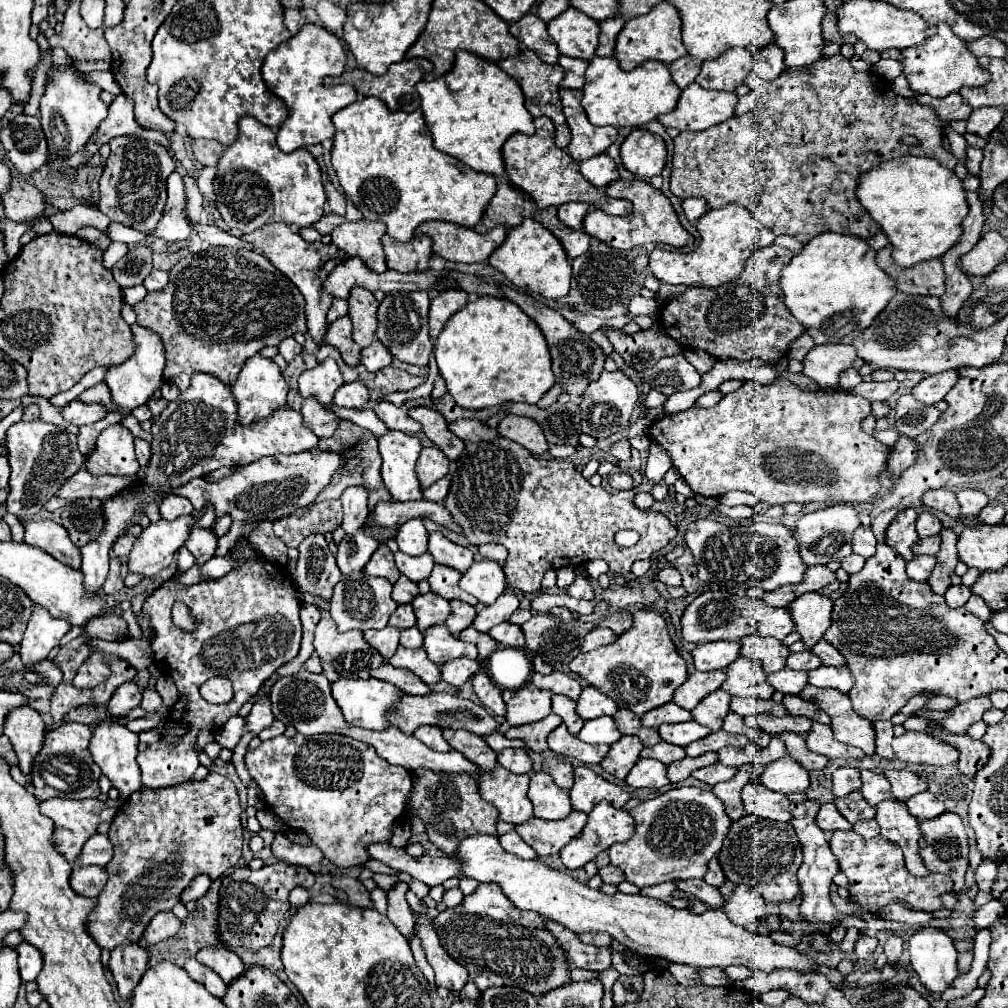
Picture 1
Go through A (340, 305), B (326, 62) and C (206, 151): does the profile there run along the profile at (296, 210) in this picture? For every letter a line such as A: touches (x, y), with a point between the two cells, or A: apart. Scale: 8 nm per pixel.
A: apart
B: touches (285, 151)
C: touches (220, 156)

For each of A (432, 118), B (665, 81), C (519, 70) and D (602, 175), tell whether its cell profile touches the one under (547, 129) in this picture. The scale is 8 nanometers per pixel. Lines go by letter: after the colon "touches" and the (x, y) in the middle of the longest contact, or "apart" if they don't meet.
A: touches (512, 135)
B: apart
C: touches (554, 129)
D: touches (587, 179)

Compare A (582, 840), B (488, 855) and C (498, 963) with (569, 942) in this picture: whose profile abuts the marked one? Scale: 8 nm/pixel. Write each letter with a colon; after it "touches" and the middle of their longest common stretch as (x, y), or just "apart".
A: apart
B: touches (562, 925)
C: touches (556, 943)

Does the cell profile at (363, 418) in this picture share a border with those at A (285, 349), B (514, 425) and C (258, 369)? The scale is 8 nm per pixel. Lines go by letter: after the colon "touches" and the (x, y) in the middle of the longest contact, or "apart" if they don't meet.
A: apart
B: apart
C: apart

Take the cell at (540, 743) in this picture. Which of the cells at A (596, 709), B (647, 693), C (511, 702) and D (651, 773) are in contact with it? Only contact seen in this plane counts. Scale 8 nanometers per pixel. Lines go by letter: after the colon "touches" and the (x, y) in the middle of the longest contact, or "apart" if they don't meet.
A: apart
B: apart
C: touches (532, 721)
D: apart

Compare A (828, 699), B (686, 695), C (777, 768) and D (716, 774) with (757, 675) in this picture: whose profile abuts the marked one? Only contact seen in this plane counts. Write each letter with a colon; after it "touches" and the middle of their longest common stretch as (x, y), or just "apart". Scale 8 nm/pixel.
A: apart
B: touches (724, 679)
C: apart
D: apart

